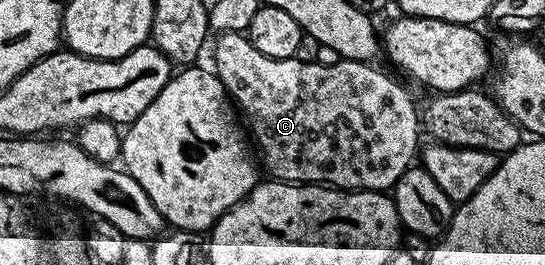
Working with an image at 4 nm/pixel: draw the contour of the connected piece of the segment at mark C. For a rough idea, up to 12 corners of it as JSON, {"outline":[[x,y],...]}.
{"outline":[[223,34],[216,76],[276,181],[389,192],[419,106],[369,62]]}

